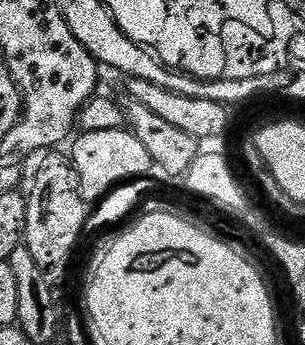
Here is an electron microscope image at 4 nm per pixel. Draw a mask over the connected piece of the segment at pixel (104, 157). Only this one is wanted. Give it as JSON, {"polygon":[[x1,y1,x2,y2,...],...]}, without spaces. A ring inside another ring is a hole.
{"polygon":[[120,129,109,132,83,131,80,139,74,140,75,148,69,151,69,158,74,163,81,177,81,193,89,205,95,205,111,194,116,187,134,181,148,174,153,164,149,153,145,153,145,145,130,130]]}

